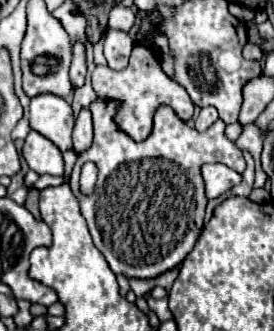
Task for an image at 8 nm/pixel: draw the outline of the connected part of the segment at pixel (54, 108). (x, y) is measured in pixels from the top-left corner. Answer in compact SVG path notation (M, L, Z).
M38 95L30 103L30 129L50 139L60 151L72 149L72 107L58 95Z

